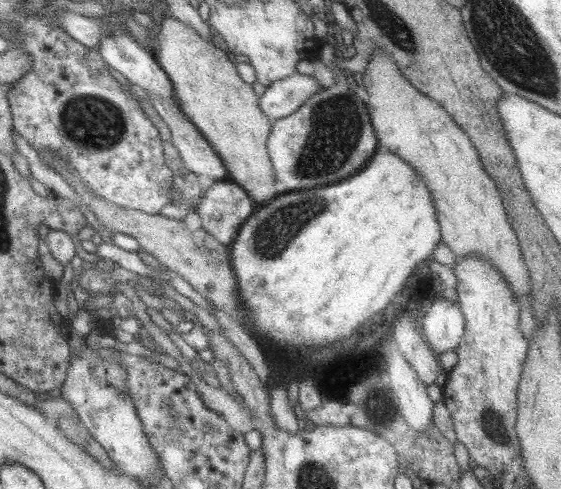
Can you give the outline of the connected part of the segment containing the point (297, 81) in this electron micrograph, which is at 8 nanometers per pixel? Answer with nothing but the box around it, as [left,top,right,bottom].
[258,72,322,122]

